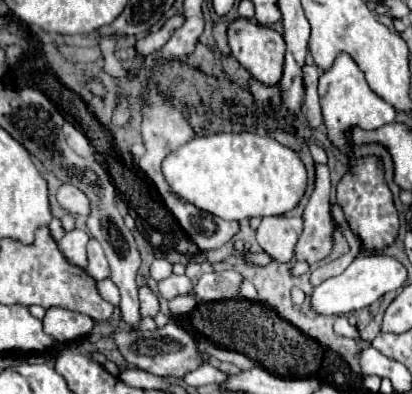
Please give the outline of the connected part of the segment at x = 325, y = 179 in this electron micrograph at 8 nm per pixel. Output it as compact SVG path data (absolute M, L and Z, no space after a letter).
M315 164L315 190L303 212L303 234L295 246L295 260L315 264L333 248L333 216L329 208L329 170L325 164Z

